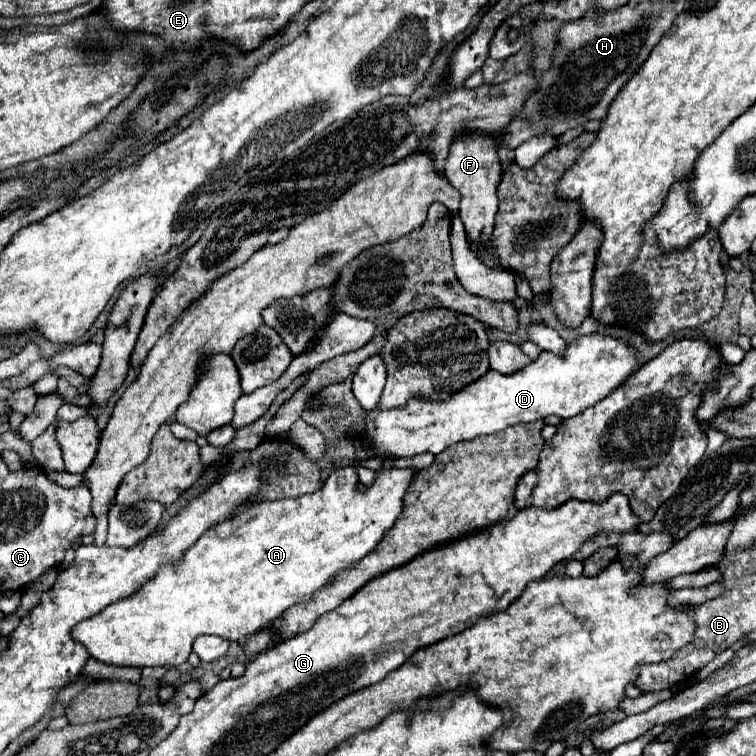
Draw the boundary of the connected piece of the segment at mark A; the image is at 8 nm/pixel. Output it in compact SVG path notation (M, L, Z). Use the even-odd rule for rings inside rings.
M354 467L334 469L322 491L302 495L296 499L258 501L244 507L236 517L230 517L210 531L206 531L184 561L176 567L162 567L158 575L146 583L138 593L108 605L98 615L84 619L72 629L72 637L80 641L88 653L108 665L122 667L178 667L186 663L192 653L192 641L198 635L218 635L228 641L244 641L246 637L268 629L286 609L304 603L328 587L336 573L356 565L386 537L404 509L404 495L416 477L416 469L382 467L370 489L360 489L360 479Z

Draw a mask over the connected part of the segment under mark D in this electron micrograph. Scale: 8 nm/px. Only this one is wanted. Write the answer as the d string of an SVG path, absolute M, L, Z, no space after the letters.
M598 333L582 335L566 345L564 355L542 351L532 363L512 375L502 375L490 369L476 379L476 383L454 391L448 399L438 403L416 397L400 409L378 409L374 427L368 427L366 417L358 417L356 421L366 425L364 431L350 433L348 429L342 429L342 435L352 447L366 447L372 451L372 457L382 461L426 452L438 455L452 443L474 439L478 435L492 435L518 423L530 423L548 415L558 415L562 419L574 417L582 409L600 403L638 369L640 357L636 349L622 339Z

